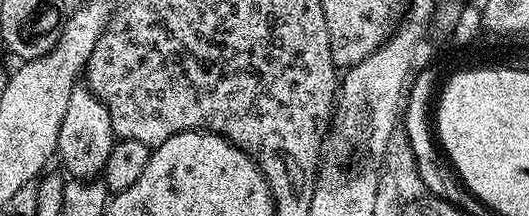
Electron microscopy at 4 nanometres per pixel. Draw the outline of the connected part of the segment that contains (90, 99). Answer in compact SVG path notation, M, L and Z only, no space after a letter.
M76 85L69 96L69 106L62 117L60 135L57 136L57 158L63 161L62 169L75 180L95 180L102 175L116 144L115 129L109 120L105 104L86 85Z

